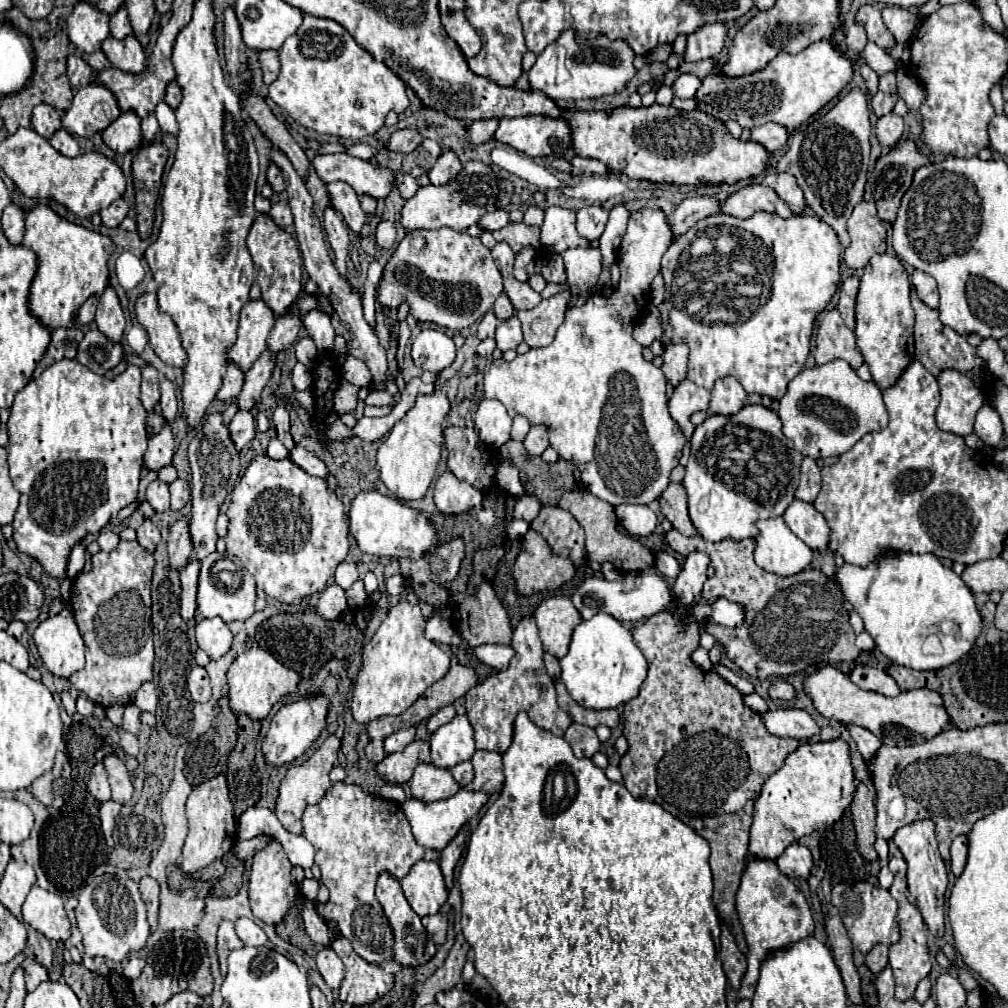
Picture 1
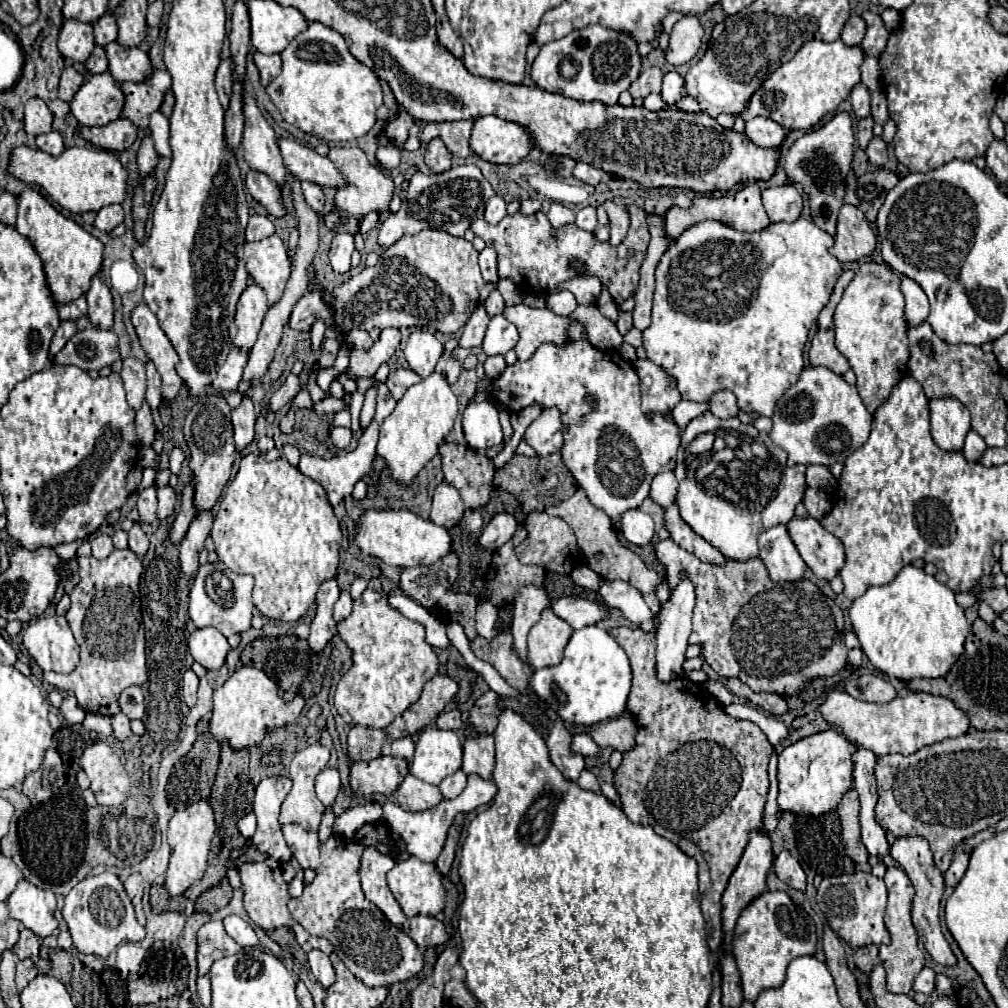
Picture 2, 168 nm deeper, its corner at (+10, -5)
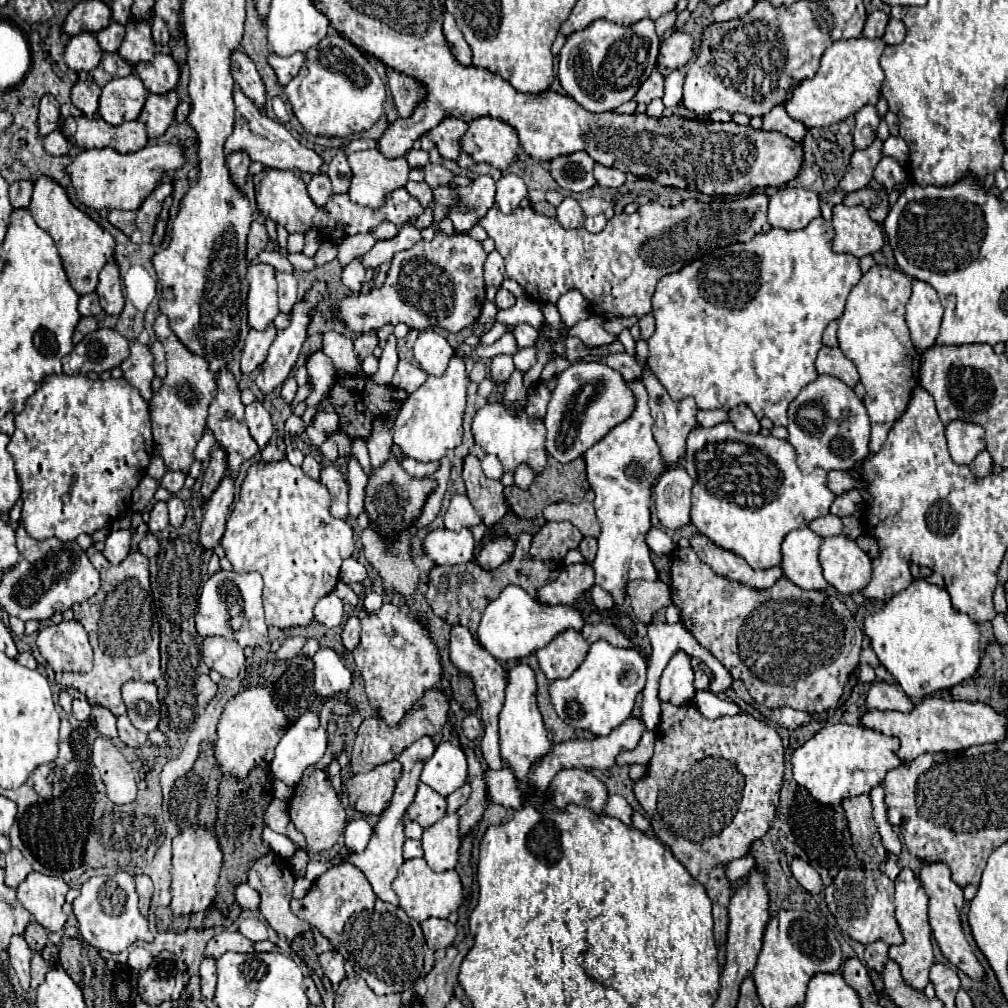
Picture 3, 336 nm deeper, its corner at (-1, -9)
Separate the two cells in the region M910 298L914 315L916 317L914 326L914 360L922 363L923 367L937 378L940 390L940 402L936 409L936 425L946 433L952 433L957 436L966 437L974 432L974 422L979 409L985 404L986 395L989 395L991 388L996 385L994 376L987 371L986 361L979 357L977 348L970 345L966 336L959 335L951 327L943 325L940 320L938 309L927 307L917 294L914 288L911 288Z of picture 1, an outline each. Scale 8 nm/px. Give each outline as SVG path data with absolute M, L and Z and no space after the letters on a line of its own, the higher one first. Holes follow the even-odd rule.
M911 288L910 298L914 315L916 317L914 326L914 360L922 363L923 367L931 373L931 375L938 378L939 375L946 371L946 369L953 369L967 375L971 382L973 382L978 389L983 392L984 396L989 395L991 388L996 385L994 376L987 371L986 361L979 357L977 348L970 345L966 336L959 335L951 327L943 325L940 320L938 309L931 309L927 307L917 294L914 288Z
M946 369L937 378L940 402L936 409L936 425L946 433L966 437L974 432L974 422L986 396L971 379Z

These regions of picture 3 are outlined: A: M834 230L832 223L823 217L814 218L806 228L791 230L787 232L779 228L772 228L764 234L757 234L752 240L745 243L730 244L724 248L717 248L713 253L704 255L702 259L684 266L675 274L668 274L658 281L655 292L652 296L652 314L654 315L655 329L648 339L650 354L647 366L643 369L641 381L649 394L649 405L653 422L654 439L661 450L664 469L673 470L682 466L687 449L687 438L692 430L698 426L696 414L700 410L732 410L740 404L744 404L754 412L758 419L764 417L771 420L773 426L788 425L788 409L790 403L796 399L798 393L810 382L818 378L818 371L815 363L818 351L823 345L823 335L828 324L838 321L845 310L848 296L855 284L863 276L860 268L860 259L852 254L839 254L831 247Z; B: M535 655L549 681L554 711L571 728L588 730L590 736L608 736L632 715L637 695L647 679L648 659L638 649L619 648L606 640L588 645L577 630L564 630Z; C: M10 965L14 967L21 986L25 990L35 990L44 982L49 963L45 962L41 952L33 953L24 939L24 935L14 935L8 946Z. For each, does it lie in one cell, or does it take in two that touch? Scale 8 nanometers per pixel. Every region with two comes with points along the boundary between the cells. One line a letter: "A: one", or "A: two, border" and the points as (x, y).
A: two, border (647, 366), (647, 369), (674, 400), (690, 396), (698, 408)
B: two, border (590, 645), (581, 663), (569, 676), (553, 679), (549, 683)
C: two, border (33, 953), (30, 961), (31, 989)

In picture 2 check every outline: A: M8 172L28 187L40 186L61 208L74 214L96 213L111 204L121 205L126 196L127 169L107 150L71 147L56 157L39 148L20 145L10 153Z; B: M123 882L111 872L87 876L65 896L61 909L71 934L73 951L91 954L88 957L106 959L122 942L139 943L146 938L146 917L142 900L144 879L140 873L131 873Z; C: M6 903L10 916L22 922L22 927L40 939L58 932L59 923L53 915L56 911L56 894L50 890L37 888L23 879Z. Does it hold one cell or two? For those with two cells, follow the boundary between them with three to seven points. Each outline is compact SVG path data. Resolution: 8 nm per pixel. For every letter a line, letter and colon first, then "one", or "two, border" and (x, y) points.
A: one
B: two, border (123, 884), (124, 890), (133, 906), (136, 920), (143, 927)
C: one

